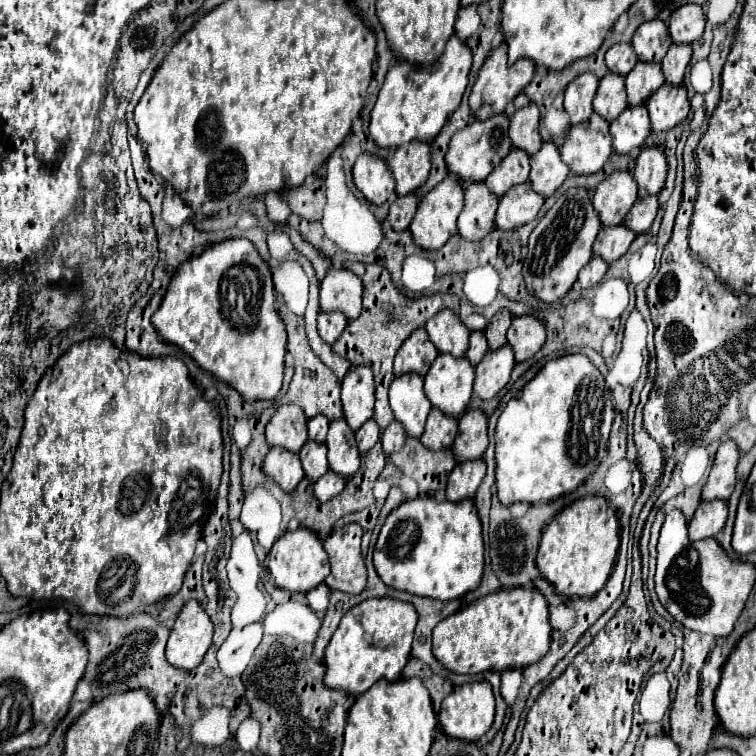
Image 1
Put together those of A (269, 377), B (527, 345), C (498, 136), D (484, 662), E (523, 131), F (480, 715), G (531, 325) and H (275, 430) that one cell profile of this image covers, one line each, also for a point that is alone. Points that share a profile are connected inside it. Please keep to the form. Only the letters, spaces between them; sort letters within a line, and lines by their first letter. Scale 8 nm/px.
A
B G
C
D
E
F
H

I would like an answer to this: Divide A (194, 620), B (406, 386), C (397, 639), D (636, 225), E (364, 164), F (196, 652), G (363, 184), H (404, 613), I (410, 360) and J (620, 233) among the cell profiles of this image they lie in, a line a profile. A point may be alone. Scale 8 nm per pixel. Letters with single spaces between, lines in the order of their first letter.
A F
B
C H
D
E G
I
J

